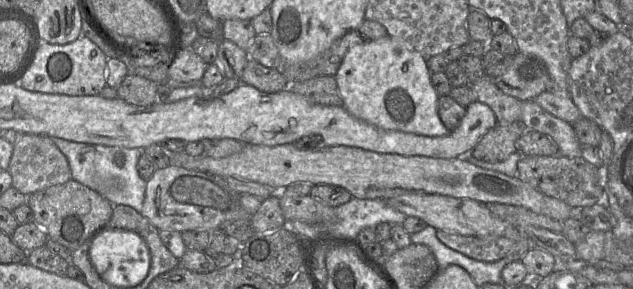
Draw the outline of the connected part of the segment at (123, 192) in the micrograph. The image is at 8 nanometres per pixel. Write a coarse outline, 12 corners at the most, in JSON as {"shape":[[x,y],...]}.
{"shape":[[52,141],[73,180],[141,213],[144,149]]}

